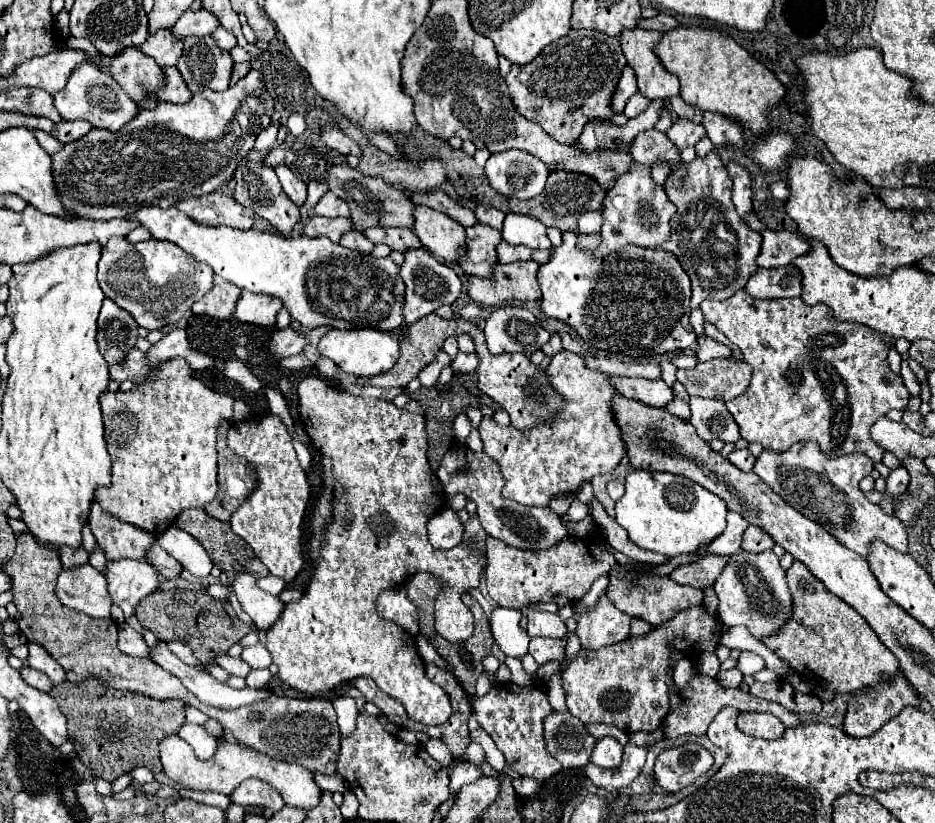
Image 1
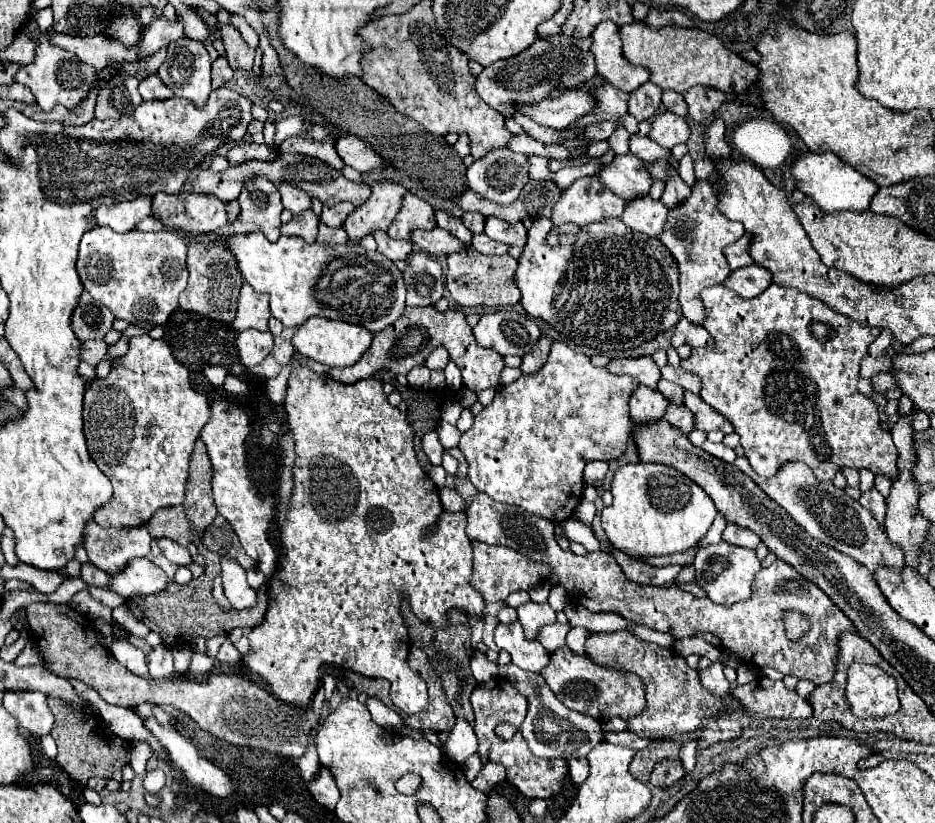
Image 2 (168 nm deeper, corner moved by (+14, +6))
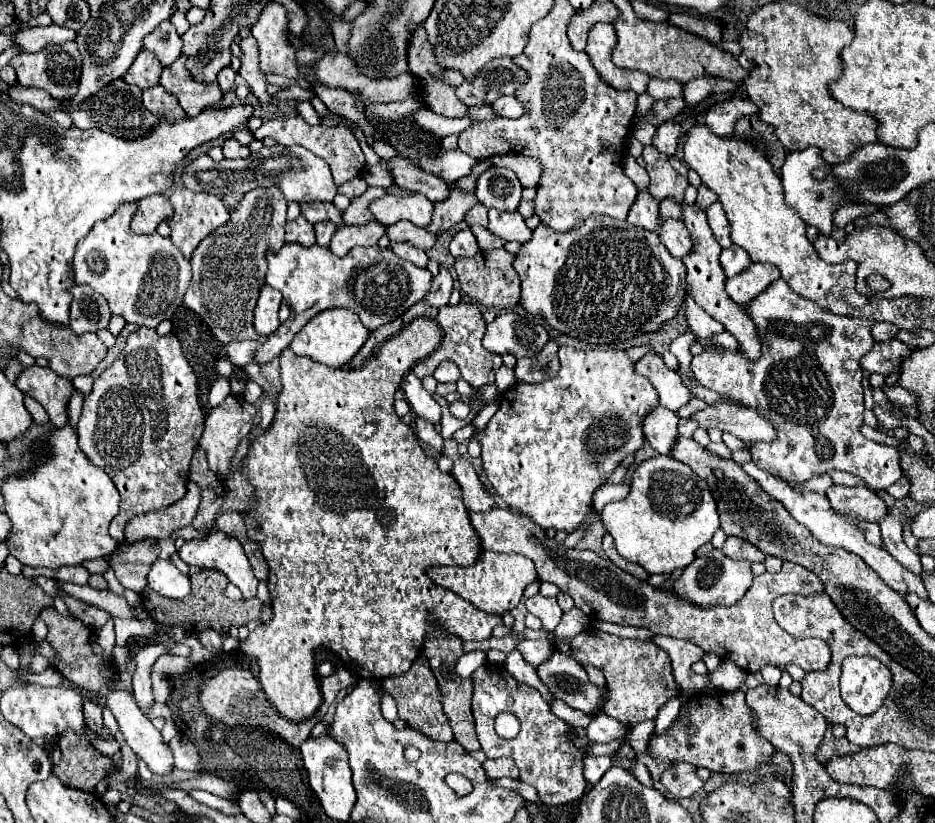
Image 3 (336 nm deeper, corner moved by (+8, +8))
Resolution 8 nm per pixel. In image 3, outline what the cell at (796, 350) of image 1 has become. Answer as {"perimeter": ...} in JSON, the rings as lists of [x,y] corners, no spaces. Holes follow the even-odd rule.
{"perimeter":[[[782,278],[760,292],[760,296],[756,296],[748,306],[742,306],[742,310],[756,324],[758,340],[762,344],[762,356],[758,360],[750,360],[742,348],[734,352],[726,348],[720,348],[718,352],[716,348],[706,348],[702,354],[692,358],[690,370],[702,386],[718,392],[720,396],[726,396],[728,400],[740,402],[746,408],[754,408],[776,428],[776,440],[750,444],[752,462],[774,478],[790,484],[802,484],[830,470],[856,474],[872,490],[884,490],[900,480],[904,474],[900,468],[898,448],[872,442],[860,432],[864,412],[860,358],[874,346],[874,338],[870,334],[874,322],[832,314],[812,300],[806,300],[792,292],[792,288]]]}

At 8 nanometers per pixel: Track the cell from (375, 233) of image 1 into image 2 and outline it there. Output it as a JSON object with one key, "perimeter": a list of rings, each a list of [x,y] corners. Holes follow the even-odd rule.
{"perimeter":[[[374,232],[374,240],[378,244],[378,252],[382,252],[388,260],[406,260],[412,252],[412,242],[408,240],[394,240],[386,232]]]}

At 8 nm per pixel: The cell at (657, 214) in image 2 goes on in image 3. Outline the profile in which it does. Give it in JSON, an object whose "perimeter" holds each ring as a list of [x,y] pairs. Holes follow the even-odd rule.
{"perimeter":[[[662,218],[658,226],[658,236],[660,242],[668,248],[668,252],[676,258],[682,258],[690,250],[690,236],[682,220],[674,218]]]}

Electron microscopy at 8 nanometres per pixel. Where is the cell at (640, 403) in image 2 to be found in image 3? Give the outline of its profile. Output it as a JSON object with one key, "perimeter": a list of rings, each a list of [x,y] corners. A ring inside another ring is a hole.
{"perimeter":[[[656,404],[644,418],[644,436],[654,450],[660,454],[670,454],[672,444],[676,442],[678,414],[674,410]]]}

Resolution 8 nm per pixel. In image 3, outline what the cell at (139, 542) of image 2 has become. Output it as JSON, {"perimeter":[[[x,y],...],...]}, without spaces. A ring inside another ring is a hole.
{"perimeter":[[[144,538],[140,542],[126,544],[122,542],[114,554],[108,556],[110,568],[124,588],[130,588],[138,594],[146,588],[146,574],[150,564],[158,558],[160,546],[154,538]]]}

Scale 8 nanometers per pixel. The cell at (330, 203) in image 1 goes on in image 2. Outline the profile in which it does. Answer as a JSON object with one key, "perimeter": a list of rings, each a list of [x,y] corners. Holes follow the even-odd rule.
{"perimeter":[[[336,204],[336,206],[324,206],[320,222],[326,222],[326,226],[338,228],[344,224],[346,216],[352,214],[356,208],[352,204]]]}

